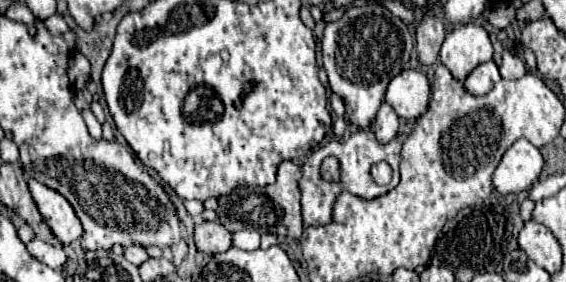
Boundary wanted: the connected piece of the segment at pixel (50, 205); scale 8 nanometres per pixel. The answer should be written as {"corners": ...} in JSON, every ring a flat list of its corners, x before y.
{"corners":[[34,179,28,181,28,189,42,219,60,243,70,245,82,235,82,227,76,219,76,213,72,211,72,205,58,191,52,191]]}

